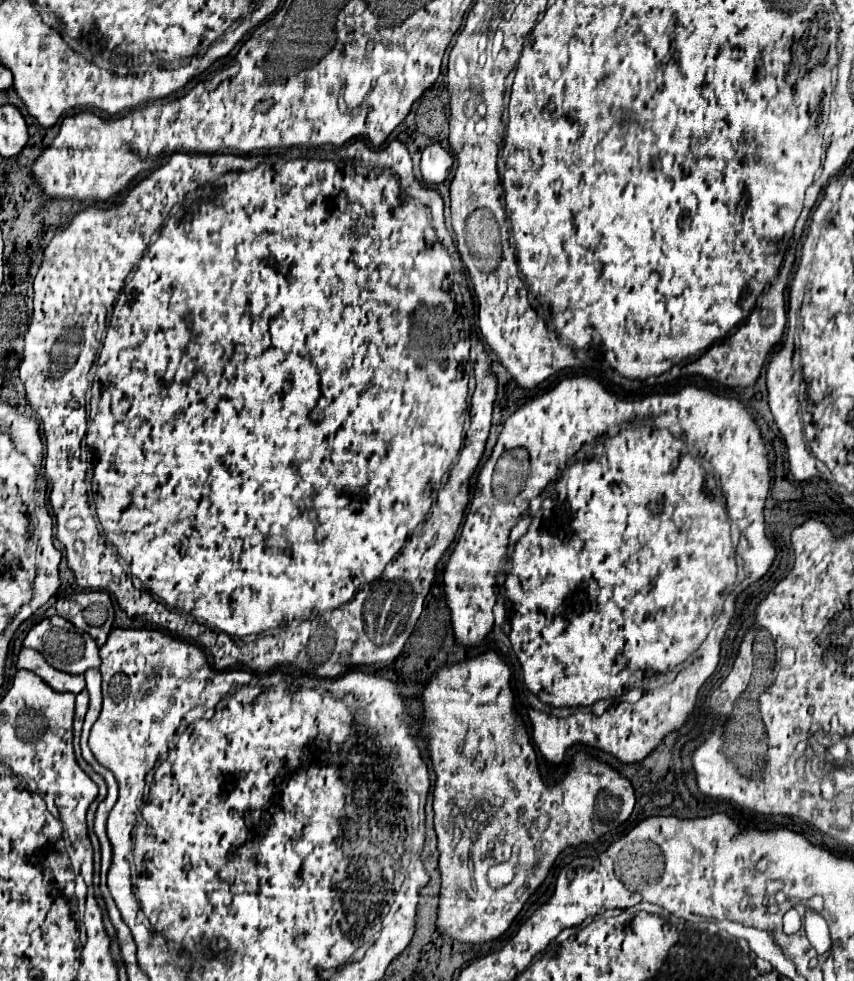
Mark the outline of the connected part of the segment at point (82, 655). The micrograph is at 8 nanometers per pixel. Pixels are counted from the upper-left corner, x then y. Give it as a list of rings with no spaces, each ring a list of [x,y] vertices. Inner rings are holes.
[[[52,616],[44,618],[36,626],[30,628],[28,636],[24,638],[24,646],[38,650],[50,666],[56,670],[68,672],[68,674],[82,674],[88,668],[98,668],[100,666],[100,656],[98,656],[98,646],[88,634],[78,634],[74,624],[62,616]]]

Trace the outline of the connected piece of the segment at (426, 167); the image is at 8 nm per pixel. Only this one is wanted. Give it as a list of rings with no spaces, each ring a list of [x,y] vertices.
[[[430,144],[422,152],[420,171],[422,180],[429,185],[440,184],[448,178],[452,168],[452,156],[448,150],[444,150],[440,144]]]

